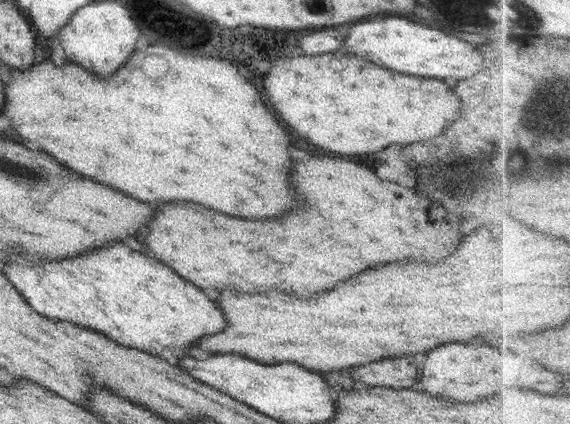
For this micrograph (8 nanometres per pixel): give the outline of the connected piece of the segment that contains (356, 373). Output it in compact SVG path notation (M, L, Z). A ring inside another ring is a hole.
M385 358L365 366L351 368L350 377L361 380L369 386L387 386L387 388L411 388L419 378L419 360L411 358Z

